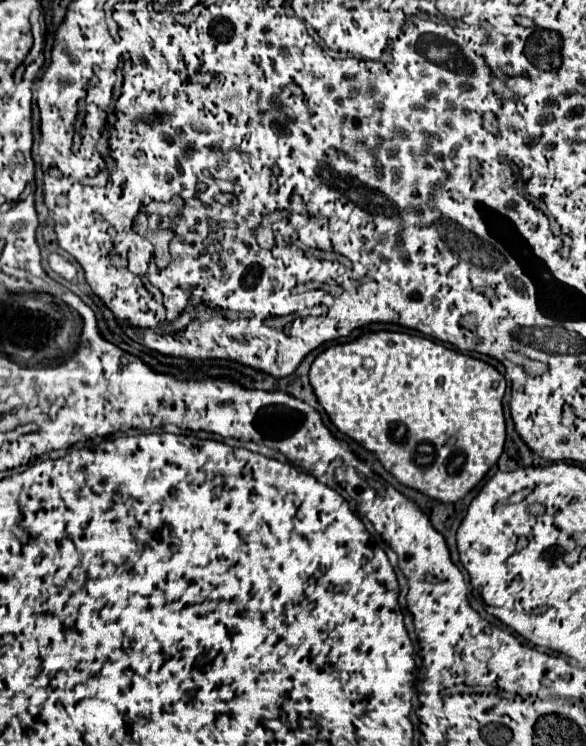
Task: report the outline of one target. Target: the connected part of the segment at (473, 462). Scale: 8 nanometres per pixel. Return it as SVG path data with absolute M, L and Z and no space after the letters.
M372 331L356 341L322 351L310 369L310 385L336 429L376 455L404 487L440 503L464 499L500 459L506 439L502 397L506 379L488 363L426 337Z

